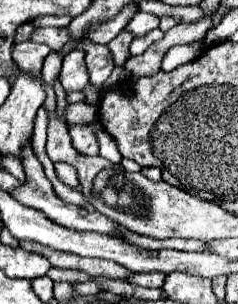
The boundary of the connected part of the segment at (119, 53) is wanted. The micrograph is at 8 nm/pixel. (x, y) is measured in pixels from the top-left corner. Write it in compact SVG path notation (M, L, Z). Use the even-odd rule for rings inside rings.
M122 30L122 32L108 44L110 52L114 54L114 62L116 62L116 66L124 66L124 62L128 60L128 46L130 46L132 38L134 38L132 32Z

